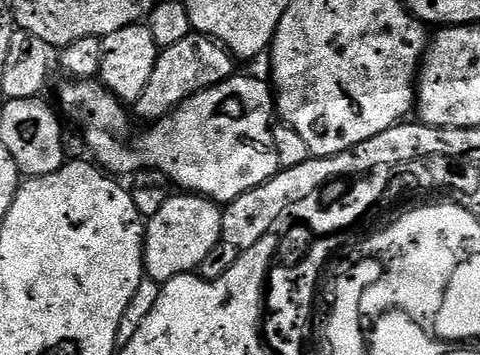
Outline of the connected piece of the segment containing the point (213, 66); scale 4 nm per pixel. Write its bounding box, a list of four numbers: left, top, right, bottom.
[135,31,235,123]

